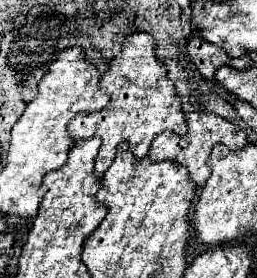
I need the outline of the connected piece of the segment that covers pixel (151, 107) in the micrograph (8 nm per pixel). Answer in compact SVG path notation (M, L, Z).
M135 33L127 37L123 53L119 53L111 65L109 71L101 77L101 87L109 91L111 101L107 107L95 115L77 115L69 123L69 139L73 145L81 139L89 137L101 137L101 149L95 159L95 177L101 179L111 165L117 145L129 143L129 149L135 157L145 157L149 151L149 145L155 135L163 131L171 131L177 135L183 135L187 125L185 117L181 113L181 99L173 87L173 83L167 79L167 69L163 63L155 57L153 51L153 37L147 33Z

